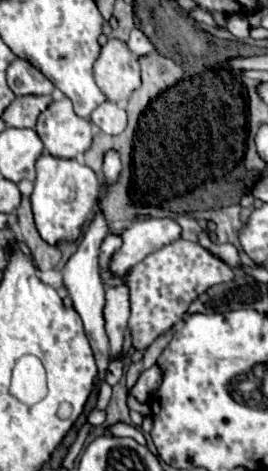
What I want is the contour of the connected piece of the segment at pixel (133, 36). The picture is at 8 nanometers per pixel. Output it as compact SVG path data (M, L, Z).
M134 29L134 31L130 33L130 39L126 41L126 45L128 45L128 49L130 49L136 57L144 57L144 55L150 55L150 53L156 51L154 45L152 45L152 41L150 41L140 29Z

